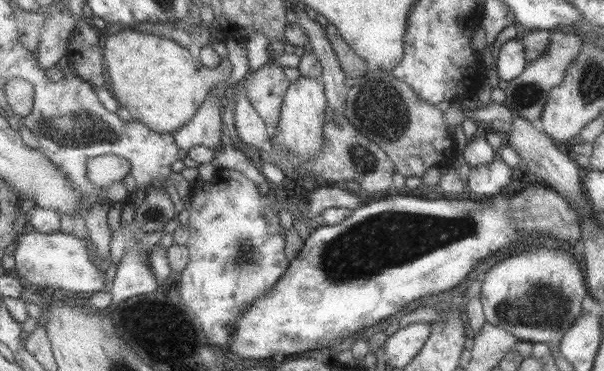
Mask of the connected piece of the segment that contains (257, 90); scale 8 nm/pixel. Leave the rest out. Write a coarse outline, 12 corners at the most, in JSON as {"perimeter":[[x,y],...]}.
{"perimeter":[[278,65],[247,74],[244,94],[275,131],[289,81]]}

